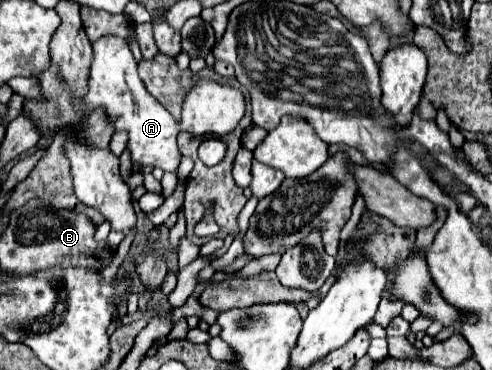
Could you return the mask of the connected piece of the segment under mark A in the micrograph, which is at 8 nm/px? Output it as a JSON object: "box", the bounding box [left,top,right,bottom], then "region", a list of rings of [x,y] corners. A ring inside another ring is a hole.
{"box":[80,35,180,173],"region":[[[108,35],[108,37],[100,37],[96,41],[94,47],[94,61],[92,61],[92,69],[90,69],[90,81],[88,81],[88,95],[82,99],[82,105],[80,109],[84,111],[94,111],[96,107],[104,107],[108,111],[108,117],[110,117],[110,123],[114,125],[116,131],[120,129],[126,129],[130,139],[128,139],[128,149],[132,153],[132,161],[134,163],[140,163],[140,165],[152,165],[152,167],[160,167],[162,171],[172,171],[176,173],[178,171],[178,165],[180,165],[180,151],[178,151],[178,145],[176,145],[176,135],[180,133],[178,129],[178,123],[174,121],[174,117],[154,99],[150,97],[150,93],[144,89],[144,83],[140,81],[138,77],[138,71],[136,71],[136,59],[132,57],[132,51],[128,47],[128,43],[122,39],[122,37],[116,37],[116,35]]]}

